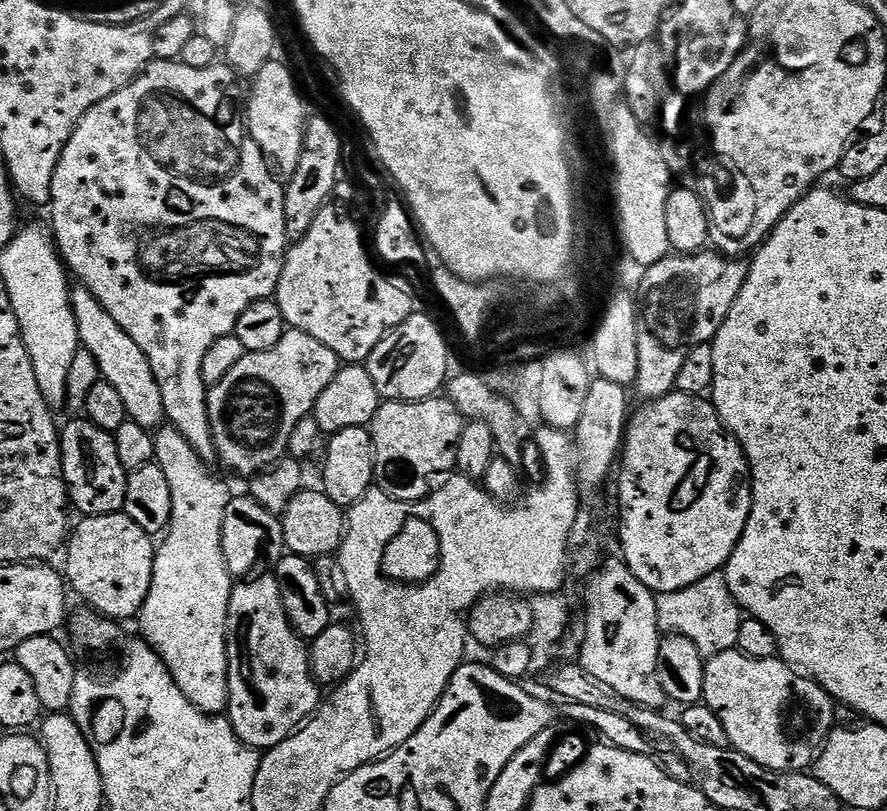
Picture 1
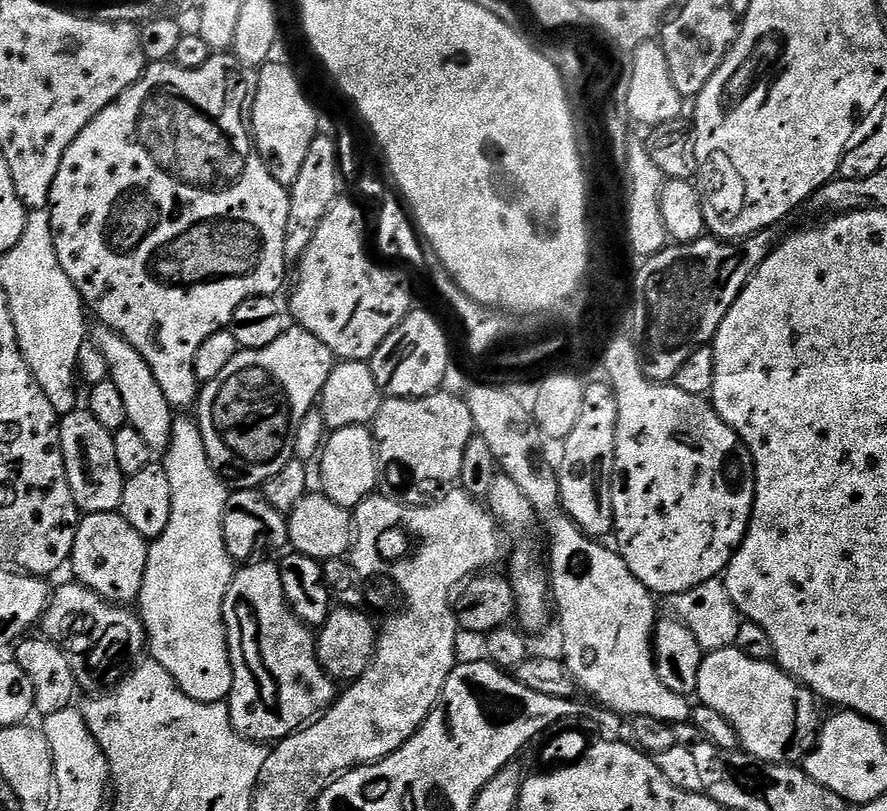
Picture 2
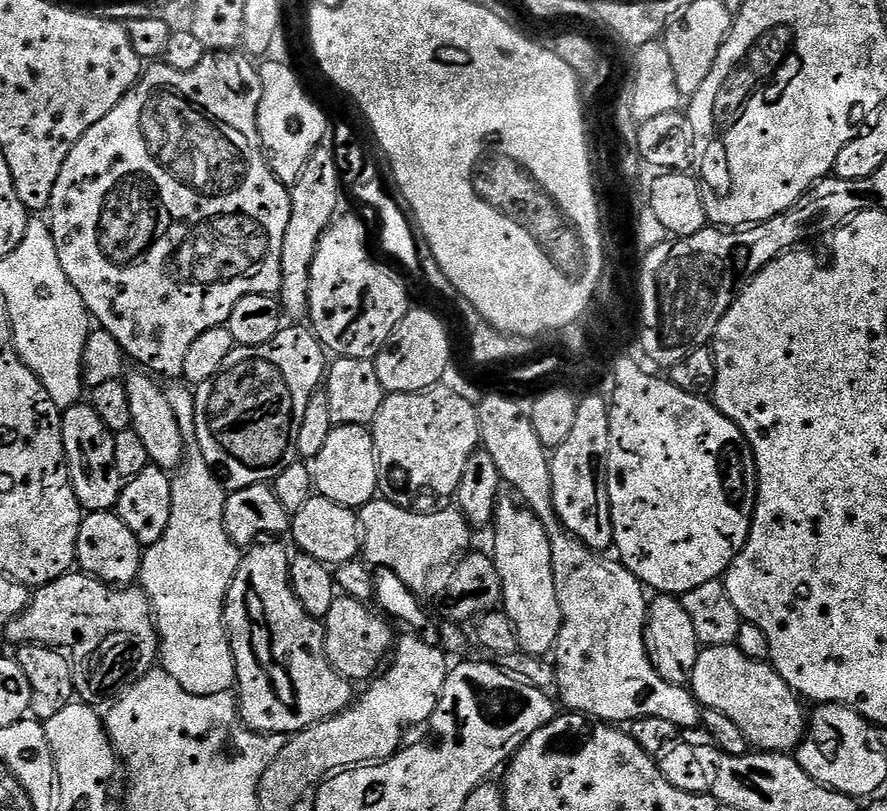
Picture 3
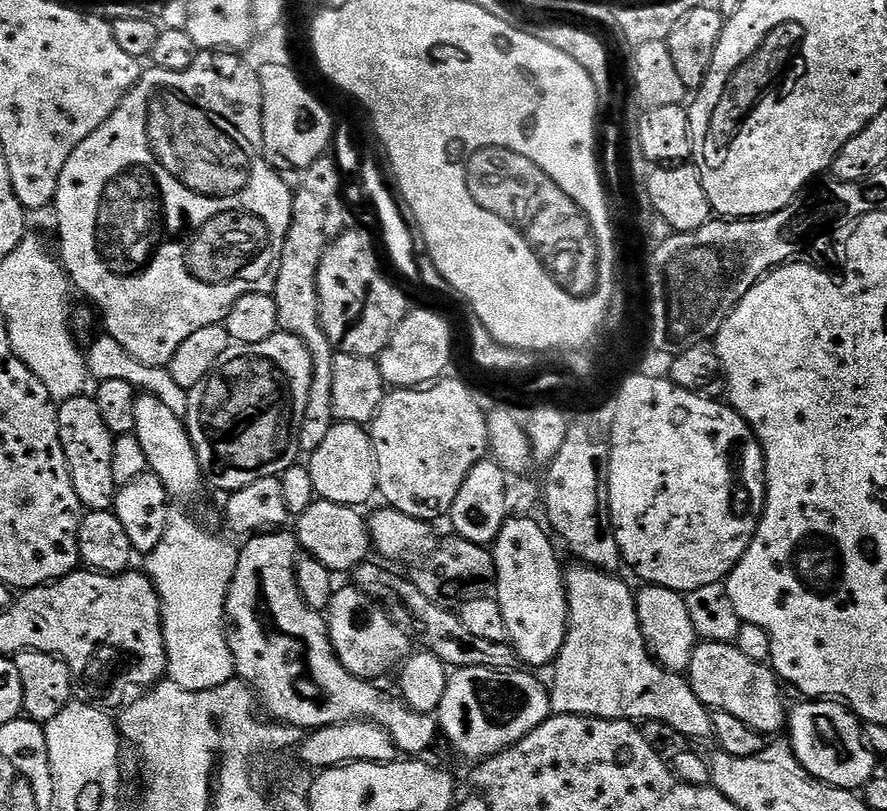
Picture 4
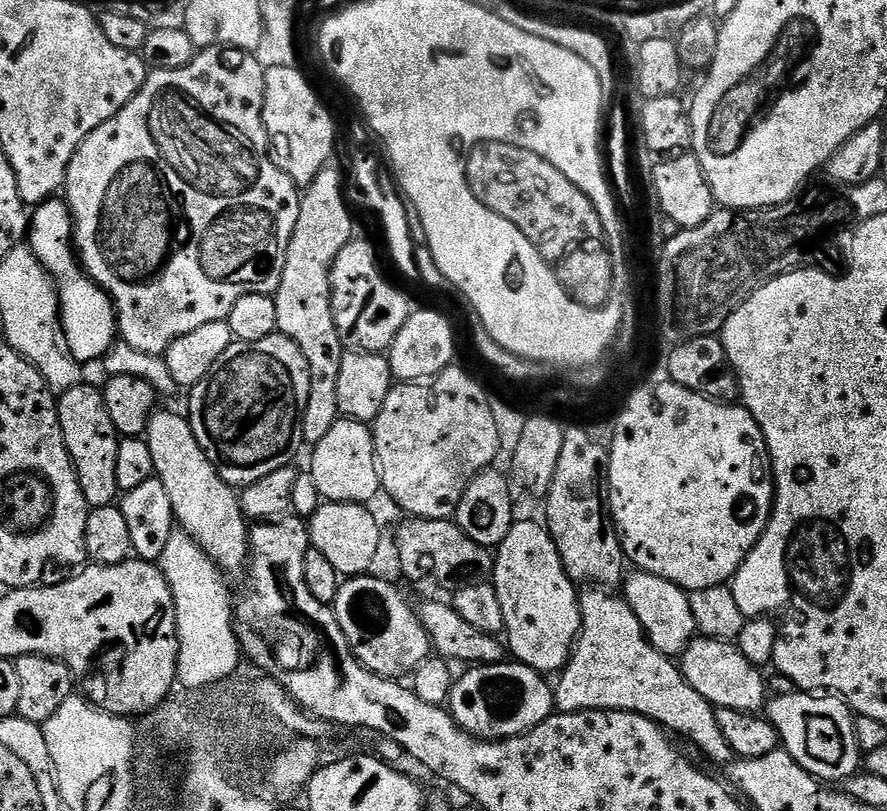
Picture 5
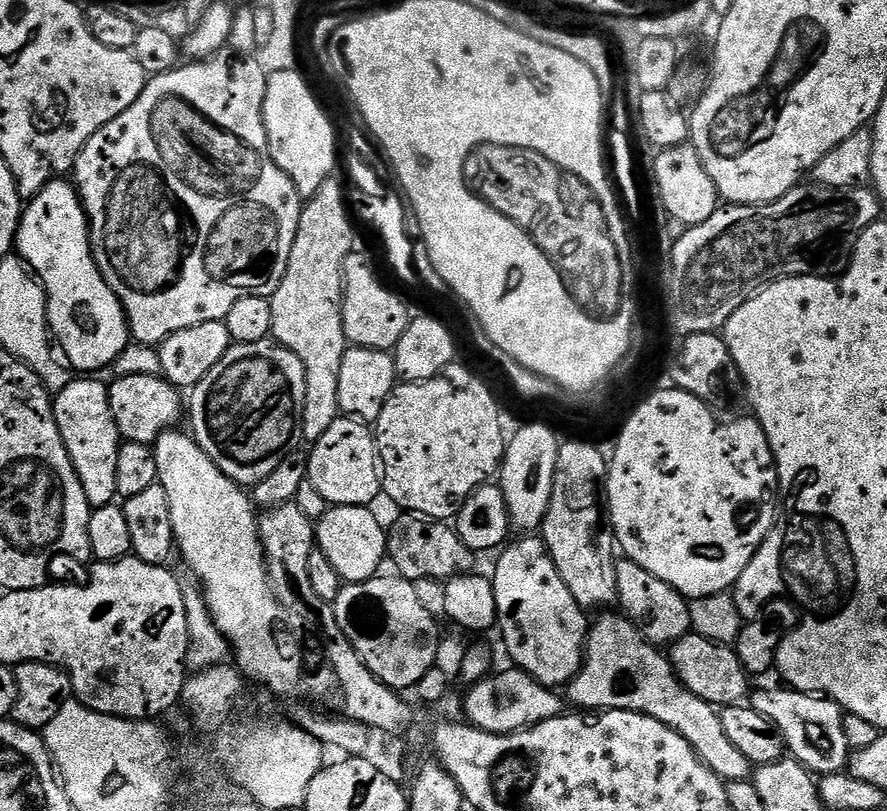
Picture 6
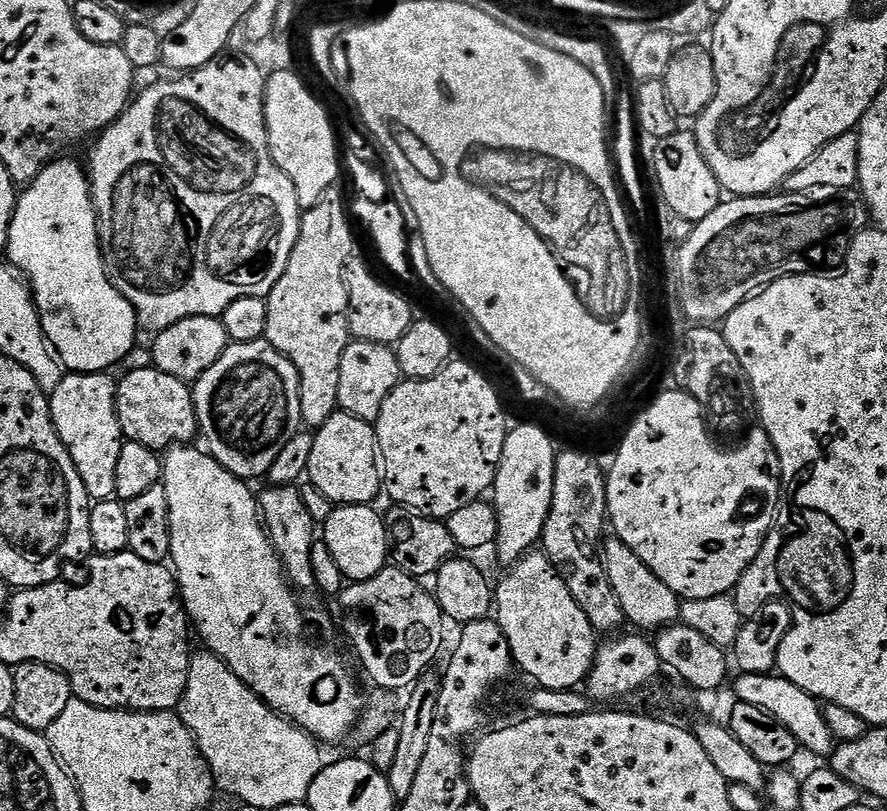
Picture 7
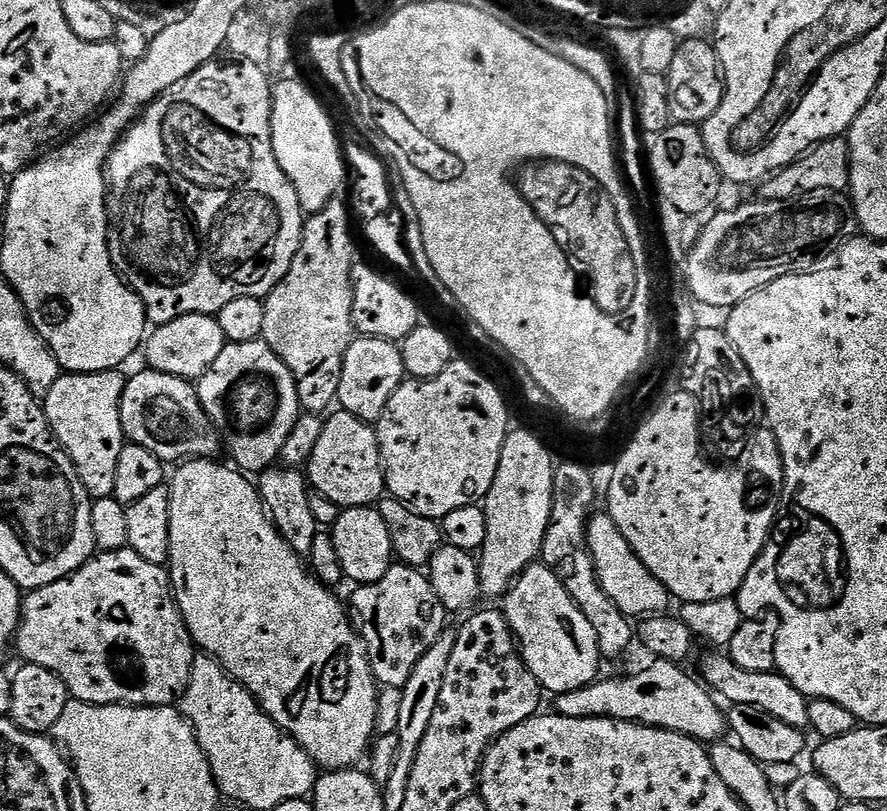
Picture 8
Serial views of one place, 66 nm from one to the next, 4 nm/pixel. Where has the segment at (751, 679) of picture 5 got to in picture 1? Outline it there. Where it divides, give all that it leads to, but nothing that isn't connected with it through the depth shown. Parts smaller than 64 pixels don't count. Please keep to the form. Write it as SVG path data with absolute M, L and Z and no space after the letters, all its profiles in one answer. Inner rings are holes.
M739 650L707 657L704 665L703 703L708 704L710 710L714 710L718 722L722 722L729 745L735 751L758 762L758 766L775 772L802 772L811 769L829 732L834 728L834 701L822 685L779 658L759 660L750 658Z

